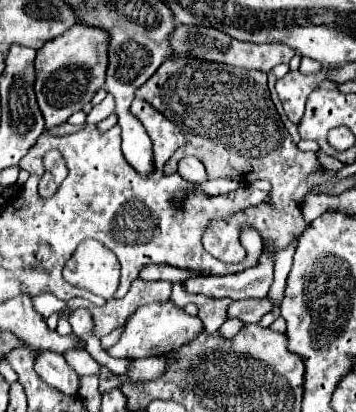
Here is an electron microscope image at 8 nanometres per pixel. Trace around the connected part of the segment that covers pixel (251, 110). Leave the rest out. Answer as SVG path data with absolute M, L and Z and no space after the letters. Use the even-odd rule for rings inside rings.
M171 57L153 73L145 87L137 89L137 97L151 103L167 119L191 125L191 141L203 141L203 145L187 147L211 147L211 179L241 175L251 181L267 179L273 185L268 203L245 208L227 219L215 219L205 227L203 247L207 253L225 263L241 263L247 255L241 245L241 231L245 227L261 235L265 243L263 251L269 253L283 251L301 237L299 229L303 227L303 219L299 215L299 203L309 193L305 179L323 167L315 153L301 151L291 141L291 135L271 103L265 73L199 59ZM181 93L185 95L185 107L179 107Z

